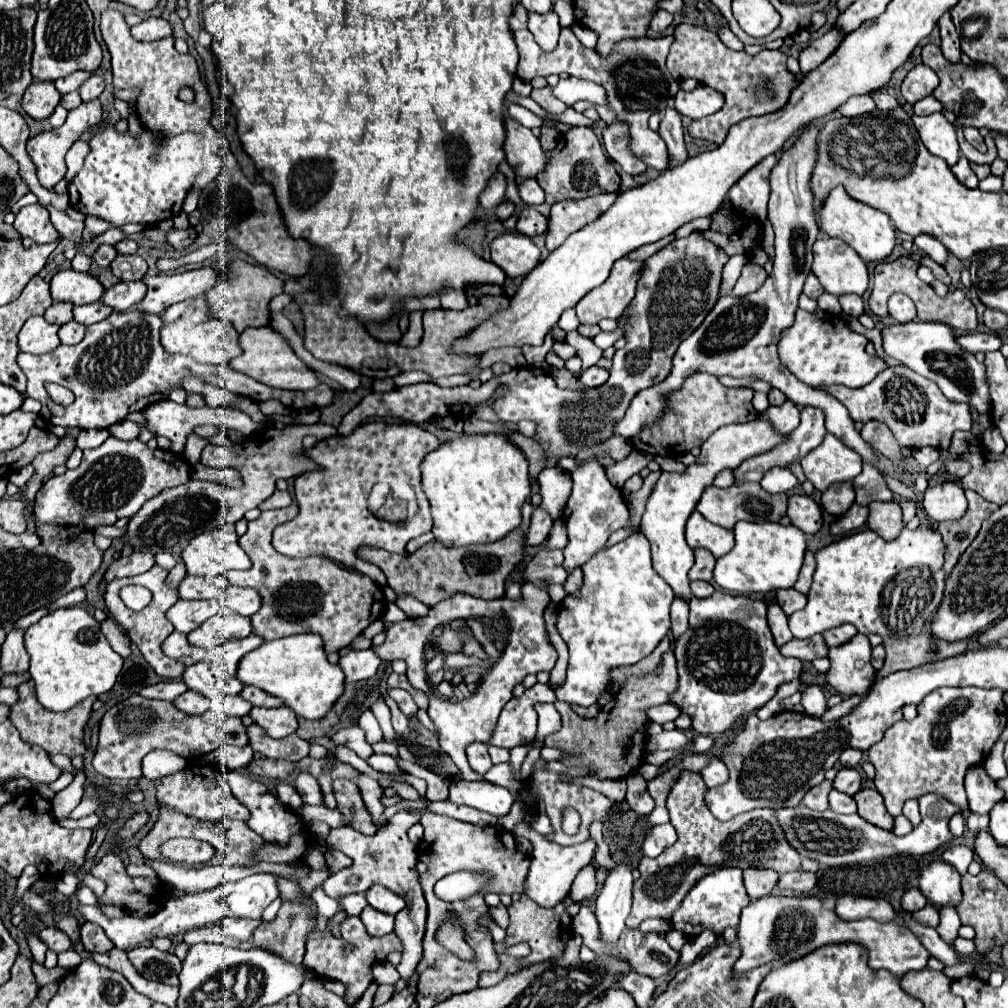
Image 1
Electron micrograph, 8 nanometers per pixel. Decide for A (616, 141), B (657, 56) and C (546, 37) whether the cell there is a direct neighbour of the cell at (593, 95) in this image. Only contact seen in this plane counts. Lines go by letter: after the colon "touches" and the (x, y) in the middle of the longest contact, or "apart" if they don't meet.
A: apart
B: touches (596, 83)
C: apart

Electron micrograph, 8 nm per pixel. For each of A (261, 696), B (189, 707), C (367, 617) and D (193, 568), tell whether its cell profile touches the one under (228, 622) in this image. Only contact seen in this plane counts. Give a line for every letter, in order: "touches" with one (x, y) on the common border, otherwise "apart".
A: apart
B: apart
C: touches (251, 625)
D: apart

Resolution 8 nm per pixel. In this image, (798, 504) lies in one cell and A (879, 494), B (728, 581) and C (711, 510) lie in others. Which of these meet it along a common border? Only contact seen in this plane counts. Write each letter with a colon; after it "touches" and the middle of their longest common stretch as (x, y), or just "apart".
A: apart
B: touches (799, 530)
C: touches (786, 505)

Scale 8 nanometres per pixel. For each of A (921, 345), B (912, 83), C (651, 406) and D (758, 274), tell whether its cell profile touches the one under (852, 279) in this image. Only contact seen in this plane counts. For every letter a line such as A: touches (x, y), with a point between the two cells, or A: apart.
A: apart
B: apart
C: touches (812, 256)
D: apart

